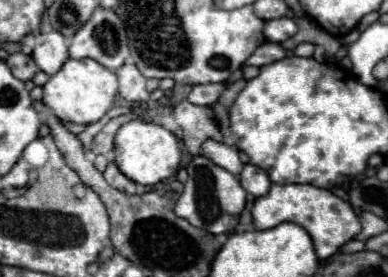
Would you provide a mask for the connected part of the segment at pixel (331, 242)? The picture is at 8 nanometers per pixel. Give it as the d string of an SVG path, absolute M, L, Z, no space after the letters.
M294 183L272 185L268 195L256 199L256 203L252 207L252 217L254 217L256 229L272 229L286 221L292 221L292 223L304 227L310 233L310 237L314 239L320 259L332 257L344 243L352 241L362 231L360 219L348 201L336 197L328 189L320 189L320 187L312 187L312 185L294 185Z

